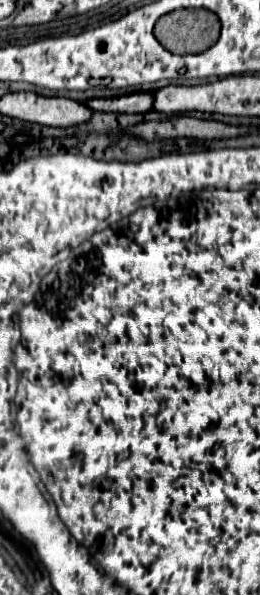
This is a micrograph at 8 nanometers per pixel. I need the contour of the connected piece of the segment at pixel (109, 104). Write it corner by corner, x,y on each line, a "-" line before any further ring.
131,93
111,99
91,99
87,105
93,111
113,111
113,113
149,113
153,109
153,93

